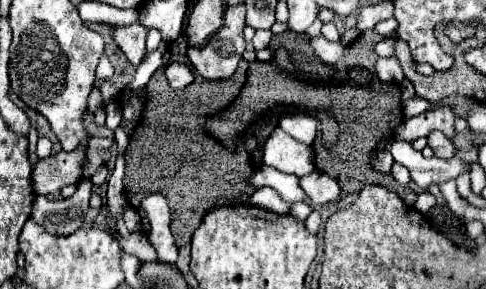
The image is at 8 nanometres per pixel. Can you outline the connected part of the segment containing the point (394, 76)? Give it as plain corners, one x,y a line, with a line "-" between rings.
395,57
378,58
376,60
376,74
380,80
394,80
400,82
402,78
402,66

